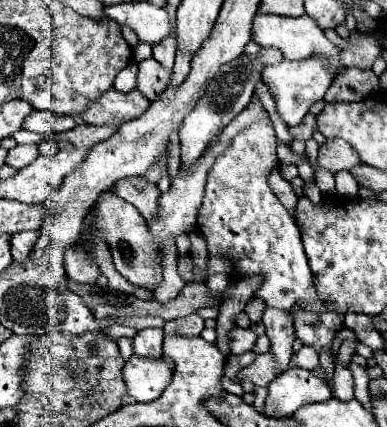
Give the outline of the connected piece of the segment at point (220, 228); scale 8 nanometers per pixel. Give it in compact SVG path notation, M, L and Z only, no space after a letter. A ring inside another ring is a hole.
M260 118L260 122L254 122L248 126L244 132L240 132L230 148L214 162L210 174L208 174L208 184L206 184L206 194L204 202L200 206L198 214L198 228L204 234L206 248L208 248L208 274L214 272L224 272L230 276L254 276L262 274L262 286L256 292L256 298L264 300L266 306L274 306L280 310L288 310L294 304L312 304L320 308L320 302L316 300L316 288L312 280L312 272L302 248L300 240L300 230L292 214L280 204L280 200L272 194L266 176L276 166L276 136L270 118Z

